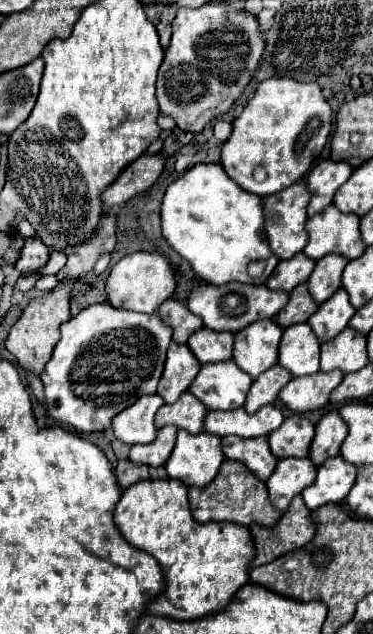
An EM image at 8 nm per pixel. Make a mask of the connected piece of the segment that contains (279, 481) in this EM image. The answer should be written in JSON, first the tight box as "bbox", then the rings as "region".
{"bbox":[266,459,316,511],"region":[[[280,459],[274,473],[266,481],[270,503],[274,509],[284,511],[290,501],[300,495],[316,479],[316,467],[308,459]]]}

